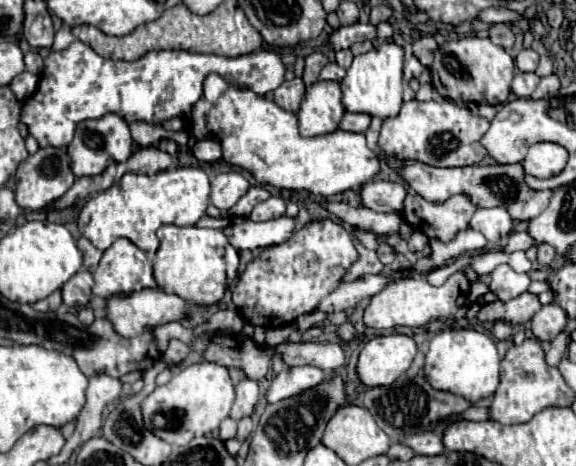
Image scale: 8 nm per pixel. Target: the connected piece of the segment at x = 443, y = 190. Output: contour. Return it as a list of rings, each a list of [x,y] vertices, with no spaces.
[[[385,157],[387,165],[401,175],[409,187],[419,193],[427,201],[445,201],[455,193],[465,193],[479,207],[505,207],[513,219],[529,221],[537,217],[551,201],[553,191],[533,191],[525,185],[523,167],[517,165],[471,165],[471,167],[455,167],[455,169],[439,169],[431,165],[423,165],[421,161],[399,161],[397,157]]]

